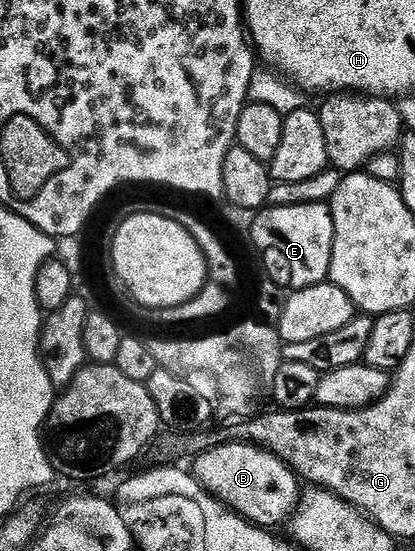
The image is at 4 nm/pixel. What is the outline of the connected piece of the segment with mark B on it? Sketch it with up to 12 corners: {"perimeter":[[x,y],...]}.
{"perimeter":[[256,444],[197,453],[198,483],[251,524],[285,525],[298,473]]}

